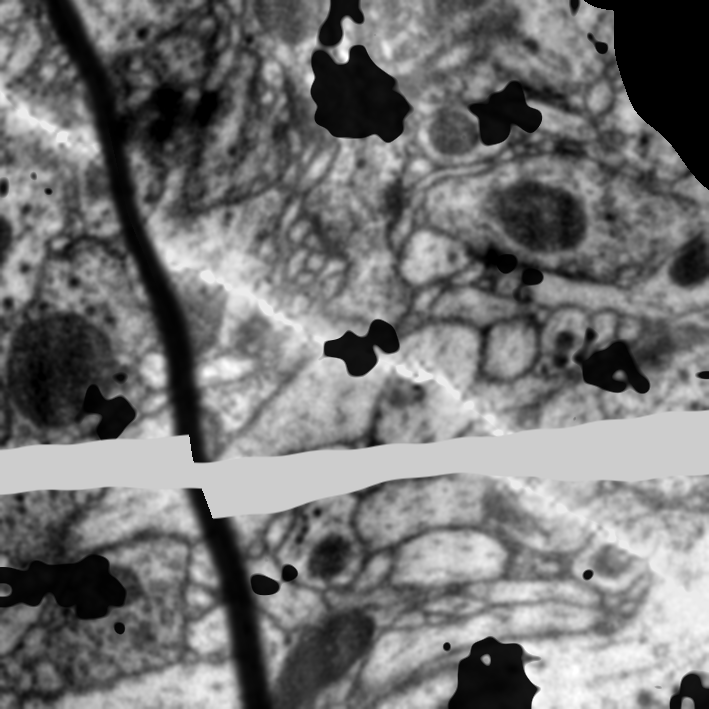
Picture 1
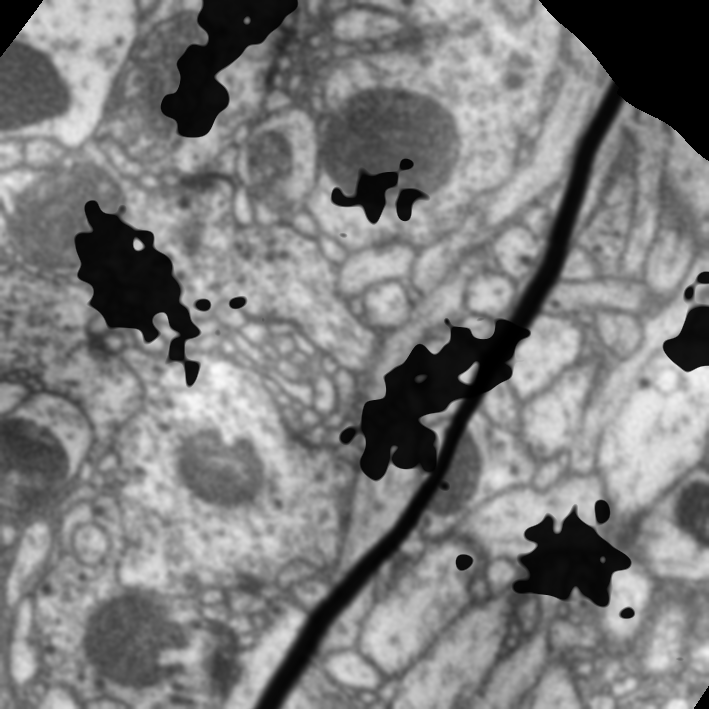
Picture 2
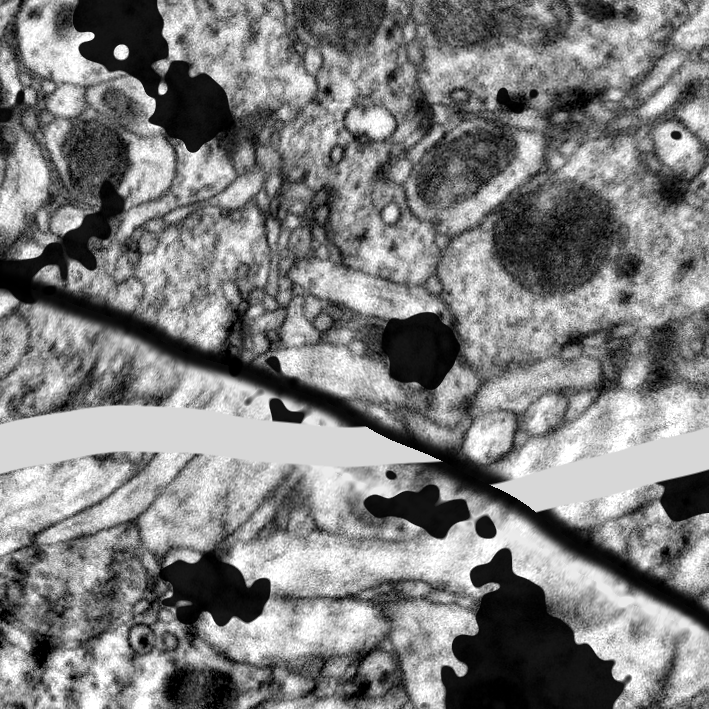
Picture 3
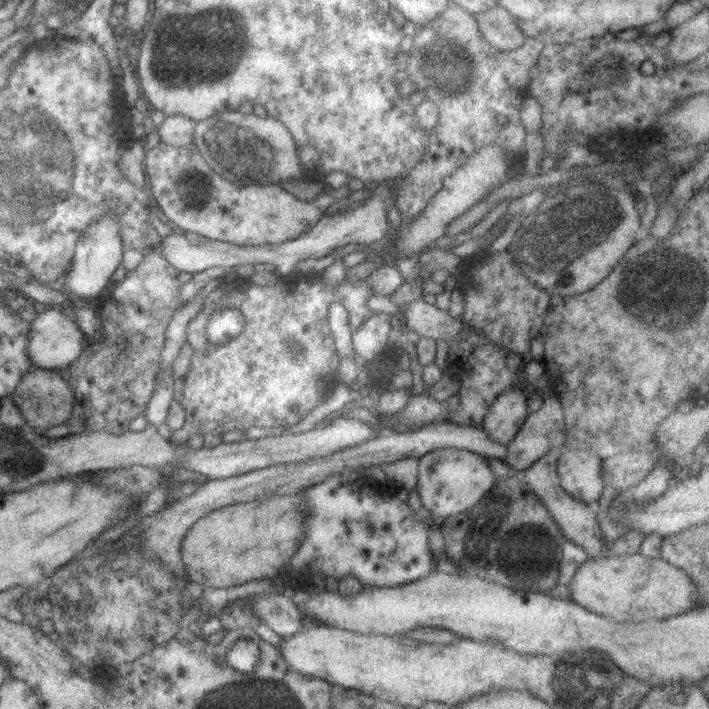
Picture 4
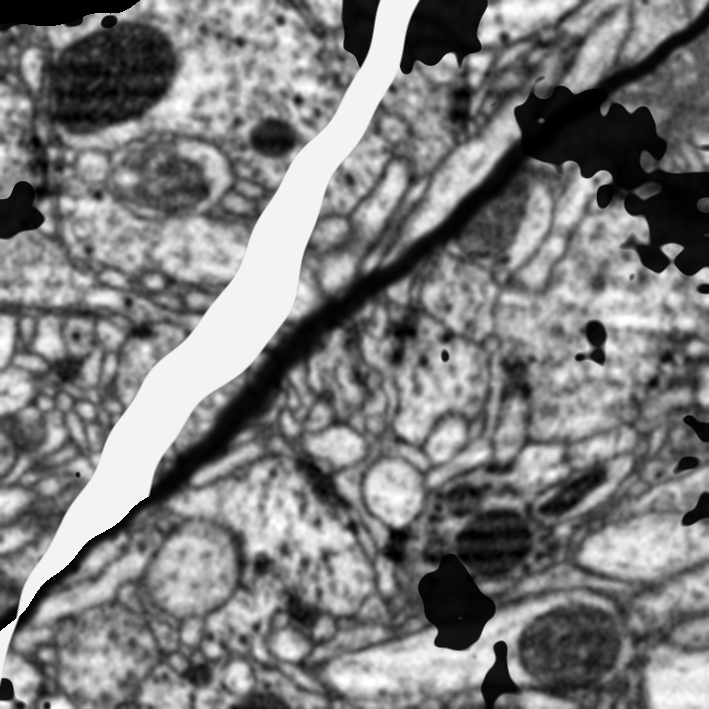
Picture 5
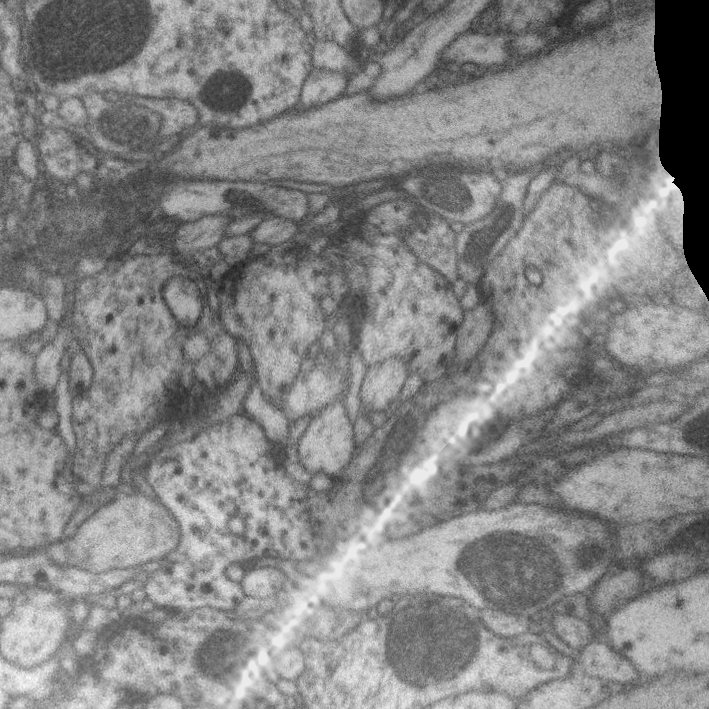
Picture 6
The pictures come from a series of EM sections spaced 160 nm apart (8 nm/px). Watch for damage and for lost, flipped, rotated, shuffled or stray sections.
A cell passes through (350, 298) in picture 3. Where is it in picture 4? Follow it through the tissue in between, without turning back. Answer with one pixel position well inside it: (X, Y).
(425, 320)

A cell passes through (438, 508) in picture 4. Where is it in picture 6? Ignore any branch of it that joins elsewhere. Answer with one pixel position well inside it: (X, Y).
(327, 444)

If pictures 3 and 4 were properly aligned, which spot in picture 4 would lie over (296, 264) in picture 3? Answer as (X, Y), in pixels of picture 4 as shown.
(413, 312)

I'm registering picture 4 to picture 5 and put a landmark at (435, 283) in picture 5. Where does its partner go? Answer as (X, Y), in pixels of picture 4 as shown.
(493, 305)

